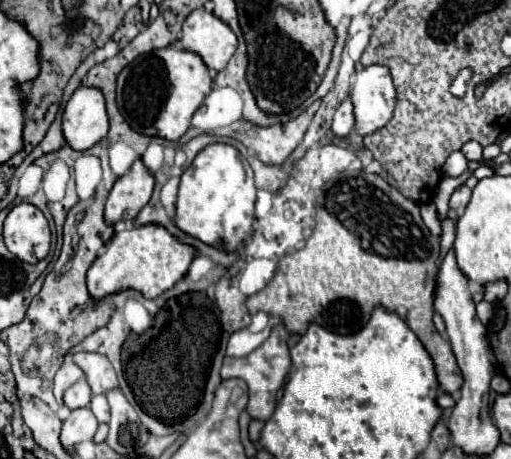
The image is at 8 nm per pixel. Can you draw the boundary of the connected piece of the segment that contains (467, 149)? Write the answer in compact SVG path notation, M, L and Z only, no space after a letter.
M466 142L464 146L462 146L462 154L468 158L468 160L482 160L482 144L478 144L478 142Z

